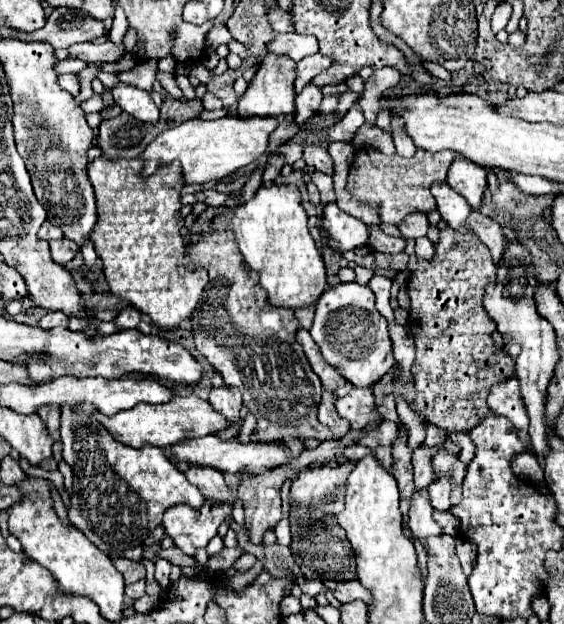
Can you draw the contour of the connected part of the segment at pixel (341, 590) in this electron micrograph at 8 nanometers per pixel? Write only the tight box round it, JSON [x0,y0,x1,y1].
[324,579,372,605]

